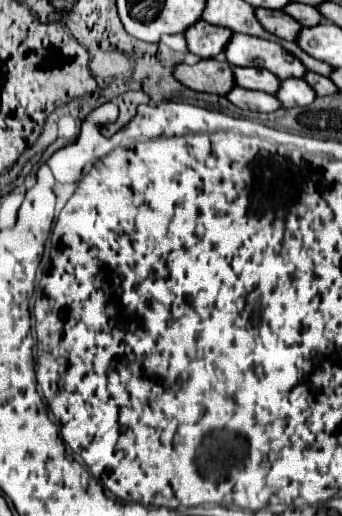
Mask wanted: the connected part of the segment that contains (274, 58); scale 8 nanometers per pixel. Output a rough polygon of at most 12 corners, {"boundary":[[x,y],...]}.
{"boundary":[[235,33],[225,57],[235,67],[261,67],[281,79],[307,67],[279,43]]}

